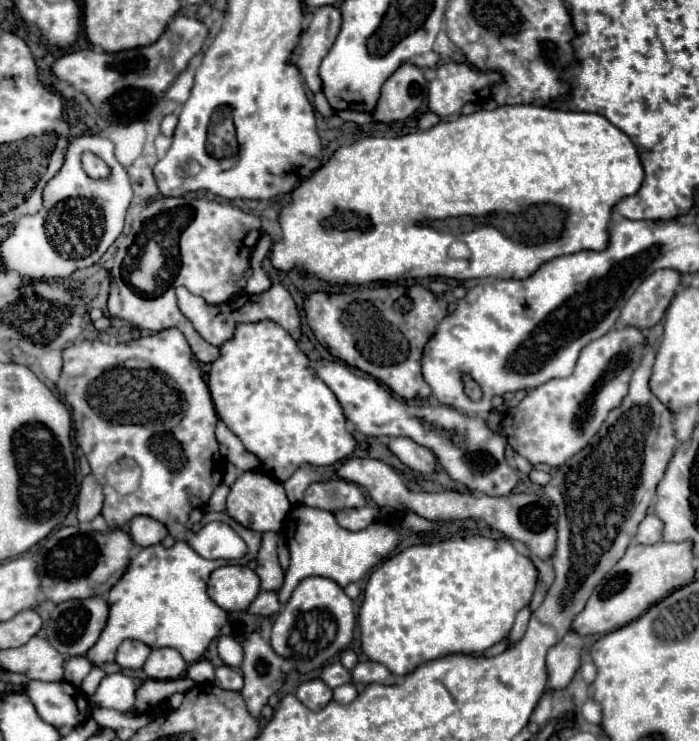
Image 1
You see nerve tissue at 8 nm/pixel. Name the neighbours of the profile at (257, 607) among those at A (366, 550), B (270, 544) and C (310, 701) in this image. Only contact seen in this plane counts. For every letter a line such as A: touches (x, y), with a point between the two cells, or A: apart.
A: touches (279, 600)
B: touches (268, 590)
C: apart

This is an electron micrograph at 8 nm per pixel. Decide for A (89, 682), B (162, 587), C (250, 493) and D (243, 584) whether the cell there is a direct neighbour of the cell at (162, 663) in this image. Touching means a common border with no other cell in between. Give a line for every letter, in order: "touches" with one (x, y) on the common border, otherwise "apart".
A: apart
B: touches (175, 649)
C: apart
D: apart

